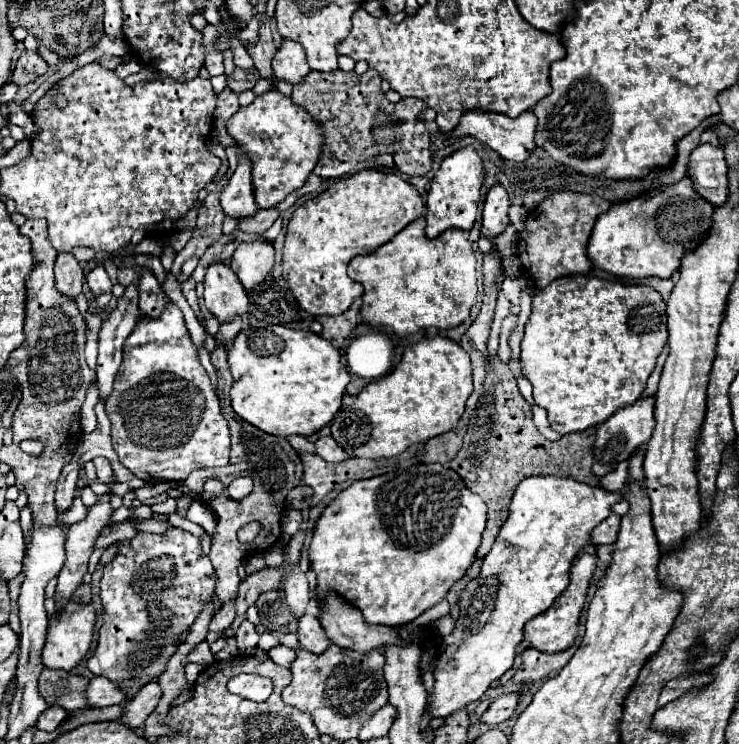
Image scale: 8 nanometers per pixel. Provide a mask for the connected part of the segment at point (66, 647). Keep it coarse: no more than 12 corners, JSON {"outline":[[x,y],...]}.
{"outline":[[92,604],[48,626],[42,662],[72,670],[88,652]]}

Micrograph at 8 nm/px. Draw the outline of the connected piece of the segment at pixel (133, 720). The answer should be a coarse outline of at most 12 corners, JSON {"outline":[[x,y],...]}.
{"outline":[[148,682],[130,702],[118,722],[142,726],[154,712],[160,686]]}

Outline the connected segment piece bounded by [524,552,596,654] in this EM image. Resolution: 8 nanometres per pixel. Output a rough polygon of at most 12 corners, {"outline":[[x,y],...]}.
{"outline":[[580,552],[570,584],[524,626],[532,648],[552,654],[578,636],[596,556]]}

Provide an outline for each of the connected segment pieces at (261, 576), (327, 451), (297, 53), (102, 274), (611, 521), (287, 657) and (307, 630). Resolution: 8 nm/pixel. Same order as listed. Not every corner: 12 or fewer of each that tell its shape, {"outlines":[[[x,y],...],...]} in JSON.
{"outlines":[[[282,568],[248,576],[238,590],[236,614],[268,590],[278,590]],[[332,436],[316,442],[316,454],[326,462],[338,462],[350,456]],[[284,40],[272,60],[274,76],[292,86],[310,74],[298,42]],[[102,266],[88,274],[88,288],[98,298],[112,290],[112,282]],[[612,514],[590,532],[594,546],[614,544],[620,516]],[[288,646],[268,650],[268,656],[284,668],[294,662],[296,650]],[[298,620],[300,646],[322,654],[332,644],[320,620]]]}

